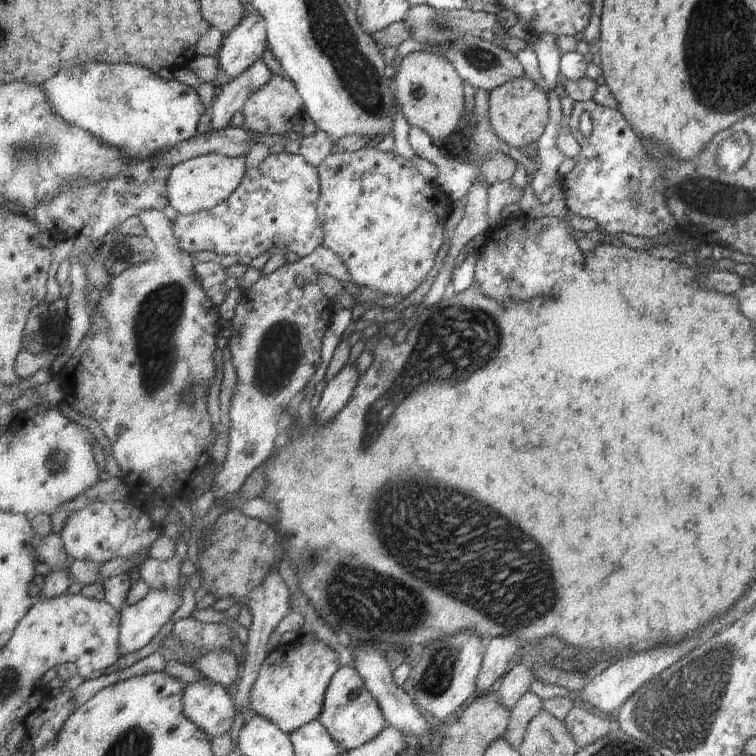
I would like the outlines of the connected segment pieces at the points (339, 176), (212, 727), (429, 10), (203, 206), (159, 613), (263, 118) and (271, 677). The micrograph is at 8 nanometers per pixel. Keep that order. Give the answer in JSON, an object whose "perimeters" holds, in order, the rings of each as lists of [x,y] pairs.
{"perimeters":[[[[370,144],[359,151],[331,154],[316,170],[321,178],[317,208],[325,230],[325,248],[343,258],[357,288],[365,286],[378,296],[397,296],[405,302],[425,282],[437,262],[437,252],[445,240],[445,222],[454,206],[451,199],[436,180],[427,182],[423,178],[407,150],[381,152]]],[[[202,676],[200,681],[188,684],[183,699],[185,716],[211,739],[229,733],[237,714],[236,703],[221,684]]],[[[418,5],[410,10],[406,24],[413,34],[414,41],[419,44],[424,43],[430,52],[447,58],[465,83],[474,89],[491,91],[513,78],[526,76],[521,62],[502,46],[497,46],[493,41],[487,42],[475,33],[453,32],[451,28],[441,26],[441,16],[439,16],[441,12],[443,10],[437,10],[430,5]]],[[[205,154],[176,165],[167,182],[170,207],[178,215],[191,215],[221,205],[221,202],[231,198],[231,194],[234,194],[244,181],[248,170],[245,162],[245,156],[230,158],[223,154]]],[[[150,588],[145,599],[135,605],[126,606],[121,612],[119,646],[121,654],[145,648],[159,630],[171,620],[171,616],[183,604],[183,596],[175,588]]],[[[269,72],[267,84],[251,94],[242,112],[246,128],[250,131],[264,135],[292,136],[292,132],[297,131],[301,123],[300,116],[304,110],[304,101],[295,87],[295,82],[287,75],[283,77]]],[[[323,640],[297,641],[272,650],[264,661],[251,692],[252,712],[277,724],[286,734],[293,734],[318,721],[325,704],[325,694],[333,676],[340,670],[339,654]]]]}

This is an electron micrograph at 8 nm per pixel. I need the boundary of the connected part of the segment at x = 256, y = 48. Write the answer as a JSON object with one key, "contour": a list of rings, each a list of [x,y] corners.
{"contour":[[[252,9],[243,19],[240,26],[224,40],[218,53],[224,80],[238,78],[244,74],[257,60],[263,58],[267,50],[268,34],[265,18]]]}

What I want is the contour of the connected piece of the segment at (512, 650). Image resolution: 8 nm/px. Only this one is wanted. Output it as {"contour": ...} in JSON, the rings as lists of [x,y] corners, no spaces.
{"contour":[[[499,636],[492,638],[484,654],[483,666],[478,677],[478,690],[493,688],[499,678],[511,670],[515,656],[521,652],[522,644],[515,636]]]}

